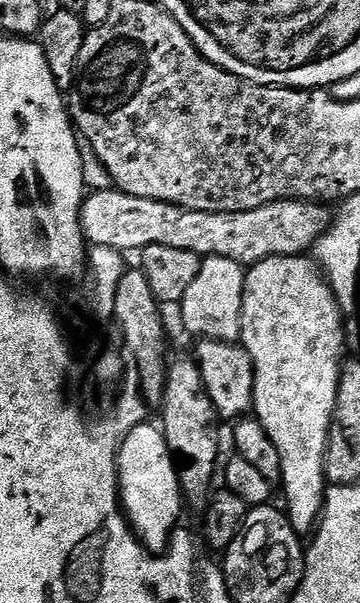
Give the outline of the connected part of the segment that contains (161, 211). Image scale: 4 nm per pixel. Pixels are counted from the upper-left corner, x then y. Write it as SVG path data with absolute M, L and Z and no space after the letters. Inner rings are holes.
M109 187L110 189L98 189L87 192L82 203L82 233L86 236L87 242L91 246L99 245L100 247L112 247L119 251L127 251L126 249L134 249L141 251L149 245L163 245L164 247L180 247L180 251L192 251L203 259L208 257L223 257L224 259L232 259L236 264L243 267L249 267L260 263L269 257L296 257L305 254L312 246L317 244L319 237L330 228L332 224L332 213L329 213L325 204L316 201L273 201L264 207L256 207L252 211L236 211L235 213L217 213L216 211L192 211L184 207L176 207L172 203L164 203L156 199L140 199L136 195L128 195L123 193L117 187Z

